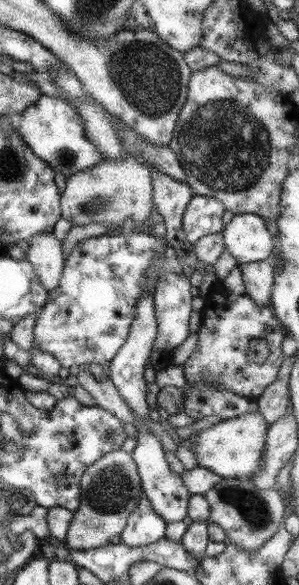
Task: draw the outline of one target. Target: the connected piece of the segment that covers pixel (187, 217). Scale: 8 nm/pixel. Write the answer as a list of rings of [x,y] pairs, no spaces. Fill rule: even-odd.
[[[193,195],[182,215],[182,230],[192,245],[203,236],[220,233],[225,227],[221,222],[224,205],[207,196]]]

